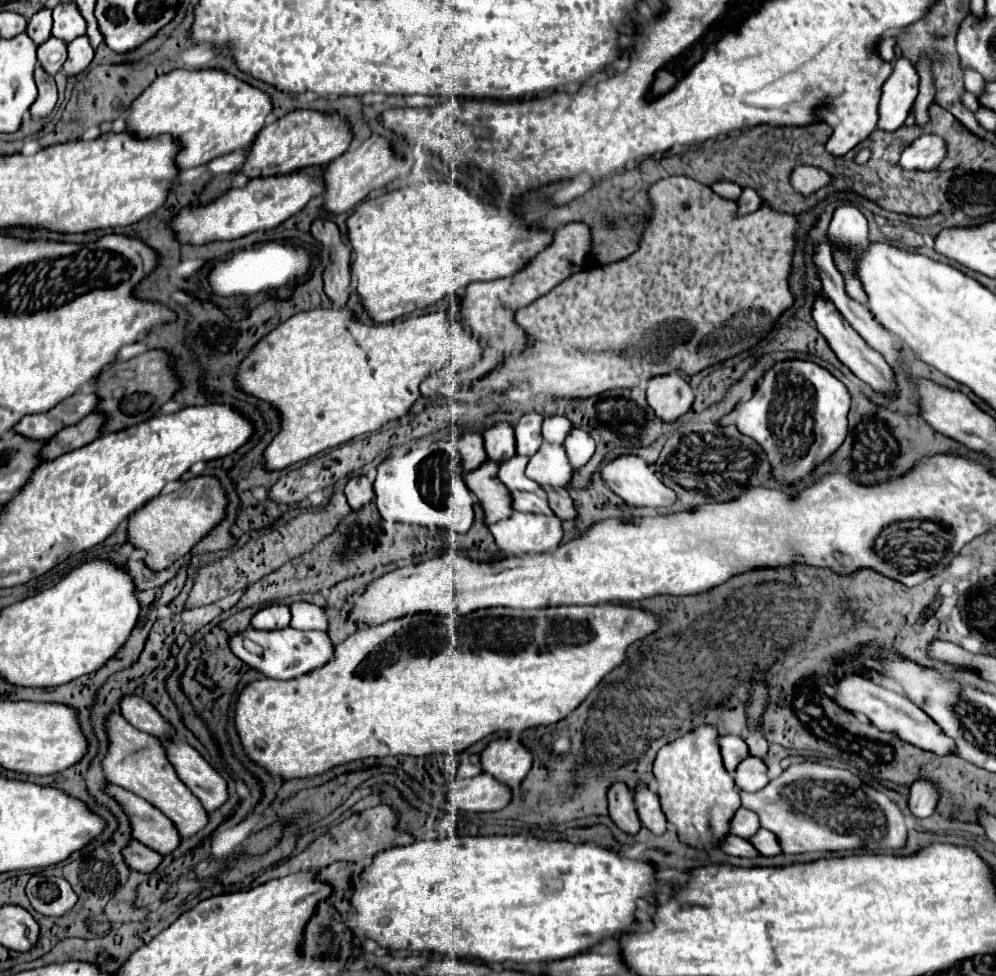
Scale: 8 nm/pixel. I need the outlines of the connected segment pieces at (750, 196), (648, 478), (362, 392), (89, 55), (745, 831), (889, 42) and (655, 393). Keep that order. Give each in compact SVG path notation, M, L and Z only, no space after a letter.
M743 189L735 203L737 203L737 215L753 213L753 211L755 211L755 209L759 209L759 205L761 205L759 195L757 195L753 189Z
M619 455L603 465L601 479L627 505L635 507L671 507L675 491L665 487L649 465L637 455Z
M315 309L289 317L257 341L235 371L235 385L243 393L267 401L279 411L281 431L263 451L263 467L275 471L347 443L357 435L377 431L391 419L403 417L417 401L419 383L427 373L441 369L451 359L471 367L479 357L481 345L477 339L471 337L459 321L451 323L447 311L375 325L355 321L349 311L339 313L333 309Z
M83 35L83 37L69 43L69 57L63 65L63 71L67 75L77 75L83 69L87 69L91 59L93 59L93 47L89 45L89 37Z
M741 807L731 819L731 833L741 839L751 839L759 831L759 827L759 817L745 807Z
M885 37L879 43L879 53L885 61L895 61L895 45L897 45L897 37Z
M667 373L653 377L647 389L649 407L663 421L675 421L685 415L693 405L693 389L679 373Z

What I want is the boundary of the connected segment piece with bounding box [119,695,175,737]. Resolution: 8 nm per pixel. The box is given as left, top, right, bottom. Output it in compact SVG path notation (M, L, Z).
M123 695L123 699L119 701L119 713L137 729L155 735L155 737L167 737L167 735L175 735L175 731L171 729L171 725L167 725L167 721L163 721L163 717L159 717L157 709L137 697L137 695Z

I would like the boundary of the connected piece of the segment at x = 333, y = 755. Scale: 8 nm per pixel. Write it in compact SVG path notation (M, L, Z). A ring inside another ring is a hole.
M575 605L575 607L547 607L547 609L481 609L475 613L469 613L467 617L435 617L429 613L419 613L411 617L401 617L399 621L389 621L387 625L379 625L375 629L359 629L351 637L347 637L343 643L335 647L335 657L325 663L323 667L305 673L303 677L289 679L289 681L277 681L277 679L259 679L243 687L235 701L235 729L239 735L239 741L245 749L245 755L263 767L269 775L279 777L283 783L289 779L305 779L305 777L315 777L323 775L325 771L365 759L365 757L387 757L387 755L411 755L411 757L427 757L427 755L457 755L465 751L467 747L475 745L483 737L491 733L505 731L509 735L521 733L531 727L539 725L553 725L567 717L571 711L575 711L587 695L601 683L605 675L609 675L613 669L621 667L627 661L627 649L629 645L643 641L645 637L653 635L665 621L661 617L655 617L651 611L643 611L637 607L623 607L623 605L599 605L599 607L585 607L585 605ZM379 655L397 655L395 663L391 667L379 669Z

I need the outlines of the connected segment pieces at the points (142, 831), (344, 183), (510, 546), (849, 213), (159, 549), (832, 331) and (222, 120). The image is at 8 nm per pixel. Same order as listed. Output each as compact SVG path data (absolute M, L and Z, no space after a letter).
M107 783L103 787L103 791L109 797L113 797L121 805L125 815L129 817L133 839L137 839L139 843L151 847L153 851L157 851L161 855L171 853L179 845L179 833L177 833L175 825L151 803L147 803L141 797L137 797L135 793L125 791L123 787L115 787L111 783Z
M371 135L357 149L345 151L343 155L339 155L337 159L333 159L331 163L327 163L321 169L325 189L321 193L321 205L319 207L323 211L331 213L331 215L345 213L345 211L353 209L361 199L365 199L365 195L369 191L387 185L389 181L401 177L403 173L409 173L409 169L411 169L411 165L405 163L403 159L399 159L391 151L391 147L389 147L389 143L385 139L381 139L379 135Z
M515 511L511 517L493 523L489 529L503 553L555 549L563 539L563 527L557 515Z
M841 205L835 209L829 225L829 241L835 247L833 259L837 269L845 275L847 293L857 301L865 303L867 295L855 277L855 259L865 251L867 239L867 219L855 205Z
M193 477L185 481L179 489L157 495L155 499L147 501L141 509L137 509L129 517L127 525L127 541L135 549L143 549L145 557L143 563L151 571L163 571L169 565L173 565L177 559L187 555L191 547L205 537L211 527L215 527L223 515L225 515L225 493L221 491L221 485L213 477Z
M817 297L813 307L811 307L811 319L815 323L815 329L825 337L825 341L829 343L829 347L835 351L837 359L847 365L861 381L865 381L867 385L871 385L877 391L895 391L895 381L893 381L893 371L887 365L887 361L883 359L881 353L875 353L861 337L859 333L855 333L847 321L843 321L843 317L839 317L839 311L835 309L835 305L827 299L827 297Z
M177 69L169 75L157 77L129 107L127 117L127 131L133 133L139 139L157 137L157 135L171 135L175 141L181 143L181 151L175 155L175 165L179 171L205 165L207 161L245 149L253 143L257 133L267 121L267 115L271 113L271 99L267 93L249 87L247 83L241 83L237 77L227 75L223 71L207 69L207 71L185 71Z

